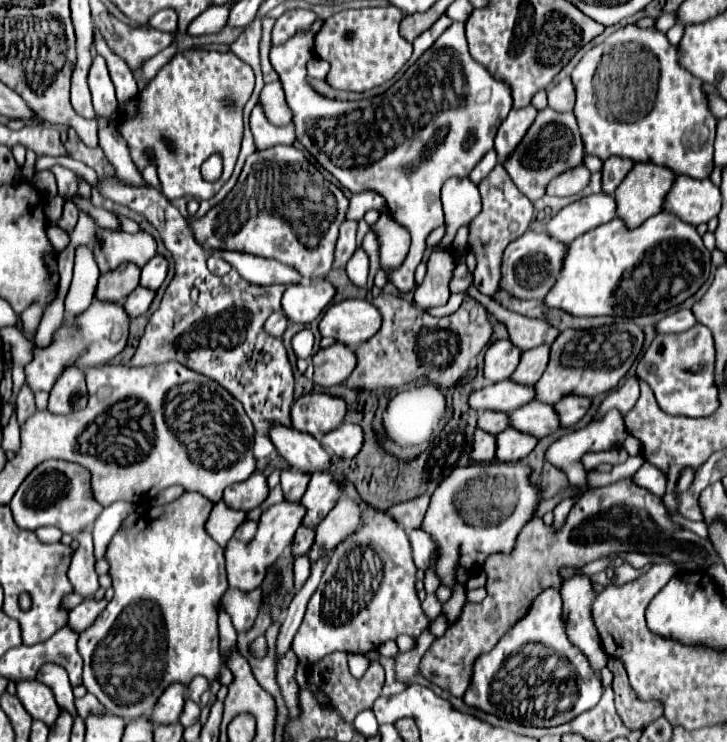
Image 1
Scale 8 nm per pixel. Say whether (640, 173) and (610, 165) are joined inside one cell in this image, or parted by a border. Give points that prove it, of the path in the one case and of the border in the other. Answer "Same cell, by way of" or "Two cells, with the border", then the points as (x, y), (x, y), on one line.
Two cells, with the border (612, 196), (614, 194), (614, 191), (617, 189), (617, 186), (625, 179), (625, 176), (629, 173), (629, 170), (634, 166), (634, 163)

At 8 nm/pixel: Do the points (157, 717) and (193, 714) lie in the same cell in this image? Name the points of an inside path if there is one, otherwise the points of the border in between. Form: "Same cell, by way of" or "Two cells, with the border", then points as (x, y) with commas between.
Two cells, with the border (178, 723), (184, 706), (184, 699), (187, 695)

